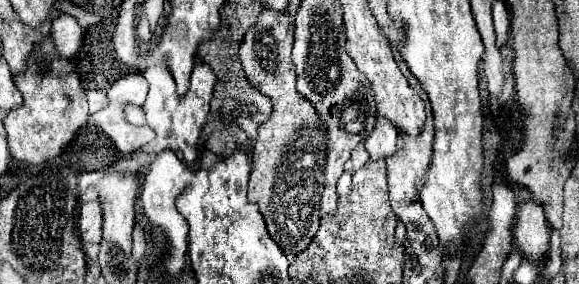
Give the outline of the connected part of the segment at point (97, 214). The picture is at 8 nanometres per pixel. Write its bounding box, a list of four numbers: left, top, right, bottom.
[78,202,102,242]

